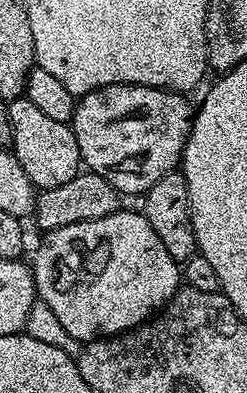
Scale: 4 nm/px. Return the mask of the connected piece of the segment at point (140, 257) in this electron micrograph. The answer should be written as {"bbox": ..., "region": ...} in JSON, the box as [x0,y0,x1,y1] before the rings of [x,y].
{"bbox":[32,209,182,345],"region":[[[119,209],[103,219],[80,221],[72,225],[64,225],[55,231],[45,232],[41,238],[42,244],[39,245],[38,252],[34,255],[34,263],[32,262],[37,298],[44,305],[48,305],[48,309],[52,309],[52,313],[56,313],[60,325],[64,325],[64,329],[68,333],[72,333],[72,337],[76,337],[83,345],[91,343],[93,339],[106,339],[110,335],[121,335],[123,331],[133,331],[135,327],[139,327],[141,323],[146,322],[155,313],[161,311],[180,289],[182,278],[179,260],[173,259],[168,253],[168,249],[164,249],[164,244],[156,237],[156,229],[152,229],[152,225],[148,225],[145,214],[138,212],[137,215],[134,211]]]}

